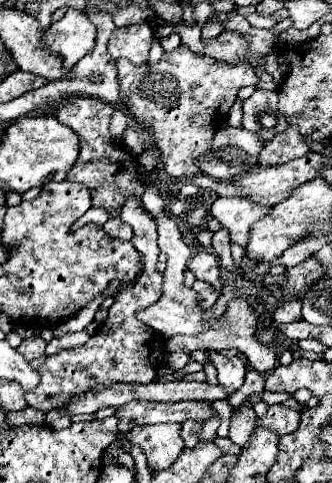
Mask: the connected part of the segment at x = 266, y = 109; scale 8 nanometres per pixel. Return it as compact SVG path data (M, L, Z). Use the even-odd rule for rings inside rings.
M255 89L255 93L243 101L243 127L249 131L255 131L257 135L261 135L263 141L271 141L271 137L279 131L287 129L287 121L281 115L279 107L277 107L277 91L267 91L267 89ZM263 113L273 113L277 117L277 125L273 129L265 129L259 123L259 117Z

